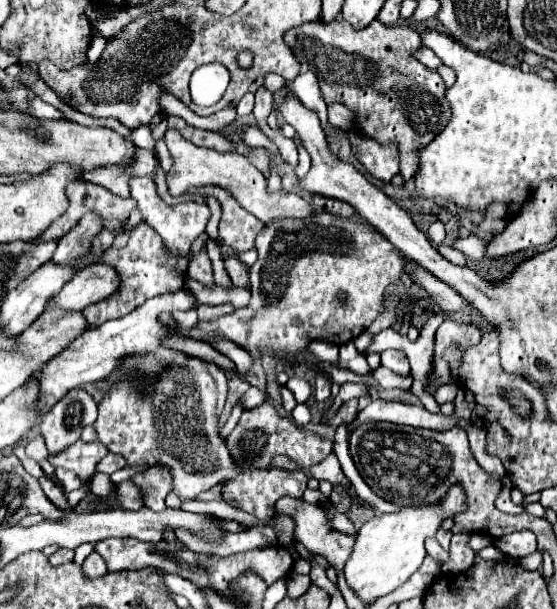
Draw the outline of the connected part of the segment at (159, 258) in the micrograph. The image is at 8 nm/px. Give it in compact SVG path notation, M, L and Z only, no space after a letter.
M145 221L135 225L129 231L129 241L123 249L107 249L101 255L101 263L113 267L119 275L119 289L105 301L99 301L95 305L85 307L81 313L87 319L89 325L101 325L109 319L117 319L133 311L137 305L143 305L149 297L163 295L163 293L175 293L185 283L185 271L189 265L187 255L173 255L165 249L161 235L157 235Z

